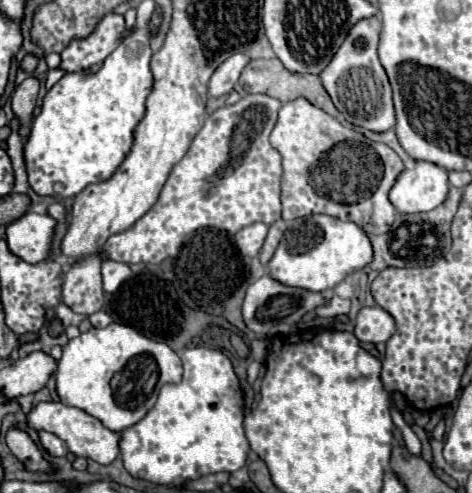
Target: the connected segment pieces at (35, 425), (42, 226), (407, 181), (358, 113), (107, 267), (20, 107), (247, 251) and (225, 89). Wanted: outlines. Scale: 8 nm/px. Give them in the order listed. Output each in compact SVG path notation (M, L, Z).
M51 400L51 402L35 404L27 412L27 426L37 430L37 432L45 430L45 432L51 432L51 434L59 436L75 456L91 458L99 464L111 464L119 456L119 438L121 438L121 434L111 432L97 418L89 416L87 412L83 412L79 408L73 408L73 406L65 406L61 402Z
M27 212L7 226L7 242L15 256L29 264L39 264L49 258L55 236L55 220L49 214Z
M415 162L413 168L405 168L397 176L397 180L395 180L395 184L389 192L389 200L403 214L429 212L429 210L437 208L447 198L447 190L449 190L447 170L443 170L443 168L439 168L437 164L431 164L431 162Z
M371 16L367 20L359 20L355 28L347 34L343 40L339 52L331 58L331 64L319 74L327 94L331 96L337 110L355 126L373 130L373 132L385 132L395 126L395 110L391 100L391 86L387 80L387 74L377 58L377 42L379 42L381 22L379 18Z
M115 260L103 262L103 288L105 288L105 292L115 292L129 276L131 276L131 270L127 264L115 262Z
M29 76L17 86L17 90L11 96L13 114L19 116L19 120L21 120L21 130L19 130L21 136L29 136L29 126L33 120L33 108L35 108L37 92L39 92L39 78Z
M261 222L241 228L235 234L235 244L237 244L239 252L243 256L257 256L259 250L261 250L261 246L263 246L263 242L265 242L267 230L269 230L269 226L267 224L261 224Z
M237 54L237 56L227 58L227 60L215 70L215 74L213 74L211 80L209 80L209 96L211 96L211 98L227 96L227 94L233 90L233 86L237 84L239 74L241 74L241 70L245 68L247 62L249 62L249 58L247 58L245 54Z

